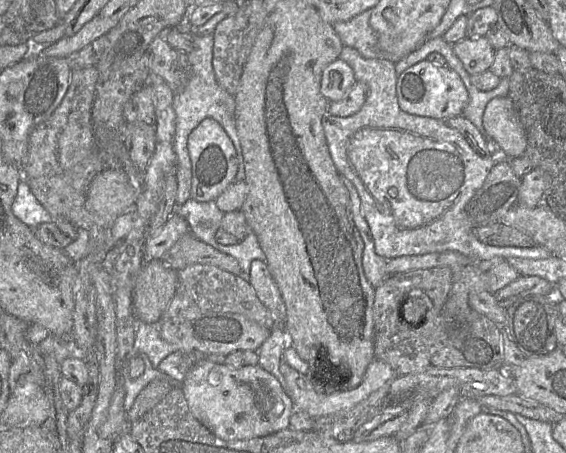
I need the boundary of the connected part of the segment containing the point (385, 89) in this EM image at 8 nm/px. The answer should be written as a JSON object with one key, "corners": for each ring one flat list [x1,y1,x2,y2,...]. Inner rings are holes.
{"corners":[[344,45,338,58,352,68,355,80,366,86,367,96,360,110,350,116,339,117,326,113,322,118,322,126,337,171,353,184,358,193,362,214,369,225,376,254,388,260,406,255,455,251,472,261,494,258,494,251,476,249,478,239,473,233,474,227,468,219,465,207,481,188,497,159,501,159,499,146,487,135,481,118,491,99,508,96,509,77,501,78,500,83,489,91,477,89,471,81,471,86,466,87,469,101,462,115,485,136,491,154,491,157,485,157,478,154,465,137,458,130,448,126,445,120,409,114,400,108,396,93,397,74,394,62,384,57,365,58,356,49]]}

